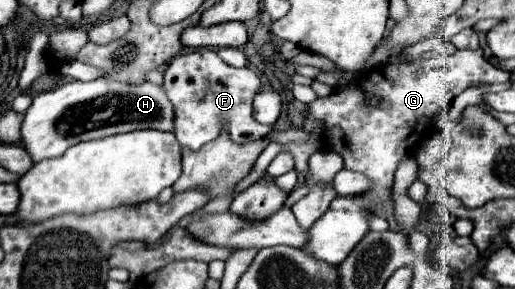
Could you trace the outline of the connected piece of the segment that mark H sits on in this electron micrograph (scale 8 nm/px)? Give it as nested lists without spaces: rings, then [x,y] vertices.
[[[99,78],[93,82],[71,80],[53,90],[39,92],[33,98],[33,104],[25,112],[25,120],[21,126],[23,146],[31,154],[33,162],[41,162],[43,158],[61,156],[69,146],[105,138],[121,132],[133,130],[173,130],[173,108],[163,92],[163,86],[157,86],[149,80],[141,84],[117,82],[111,78]]]

